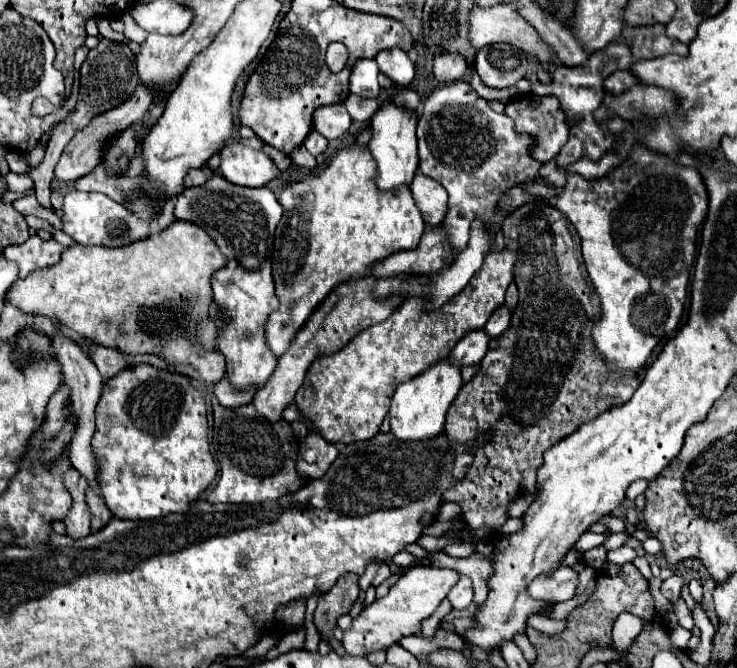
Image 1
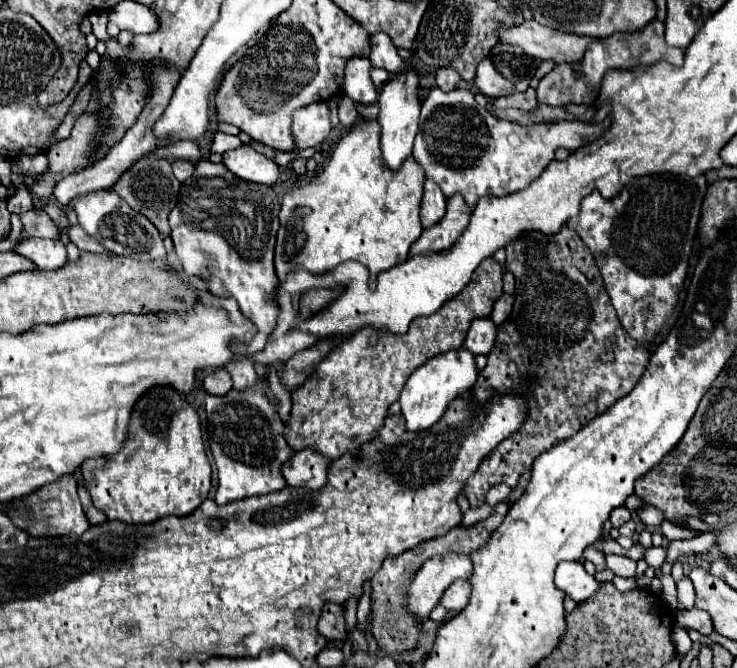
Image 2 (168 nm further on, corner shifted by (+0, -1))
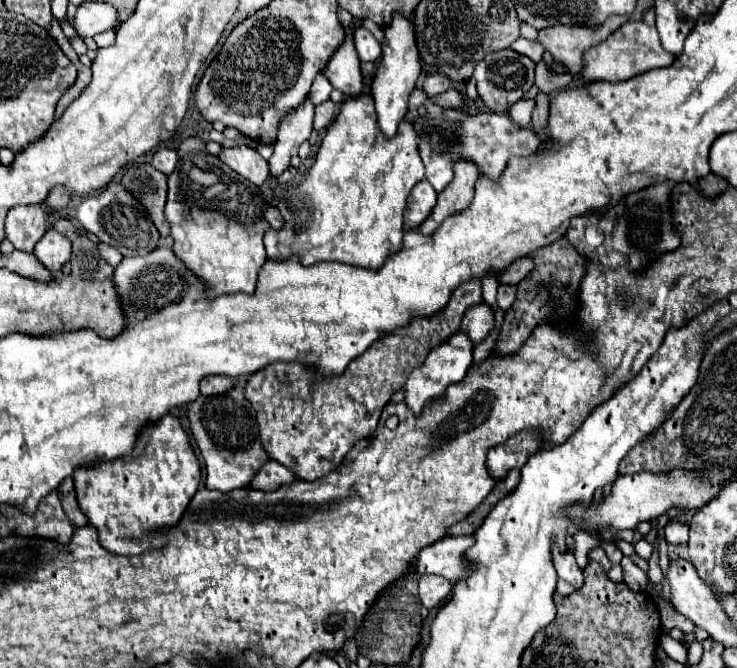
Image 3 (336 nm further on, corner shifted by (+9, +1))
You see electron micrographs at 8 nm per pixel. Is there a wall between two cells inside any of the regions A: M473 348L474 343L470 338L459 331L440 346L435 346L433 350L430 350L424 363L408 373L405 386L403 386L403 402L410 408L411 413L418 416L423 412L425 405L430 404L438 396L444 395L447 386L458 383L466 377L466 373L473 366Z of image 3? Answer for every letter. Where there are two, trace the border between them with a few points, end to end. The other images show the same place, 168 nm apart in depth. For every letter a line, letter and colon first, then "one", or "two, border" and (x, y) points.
A: one

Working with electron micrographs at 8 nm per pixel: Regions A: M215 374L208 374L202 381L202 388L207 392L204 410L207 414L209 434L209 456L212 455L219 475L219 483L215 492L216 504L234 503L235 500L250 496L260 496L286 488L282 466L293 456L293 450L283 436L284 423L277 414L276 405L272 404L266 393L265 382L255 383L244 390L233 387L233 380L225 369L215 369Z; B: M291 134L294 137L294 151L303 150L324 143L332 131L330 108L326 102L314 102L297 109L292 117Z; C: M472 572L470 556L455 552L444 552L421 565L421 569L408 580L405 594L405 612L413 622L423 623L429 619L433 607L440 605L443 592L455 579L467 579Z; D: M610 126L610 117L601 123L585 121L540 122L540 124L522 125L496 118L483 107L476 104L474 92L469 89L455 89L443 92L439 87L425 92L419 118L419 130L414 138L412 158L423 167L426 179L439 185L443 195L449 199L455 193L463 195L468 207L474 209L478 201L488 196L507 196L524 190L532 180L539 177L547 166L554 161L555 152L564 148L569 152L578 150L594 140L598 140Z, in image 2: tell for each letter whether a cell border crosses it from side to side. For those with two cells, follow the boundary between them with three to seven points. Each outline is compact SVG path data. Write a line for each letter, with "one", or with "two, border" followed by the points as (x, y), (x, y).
A: two, border (233, 389), (222, 395), (207, 393)
B: one
C: one
D: one

